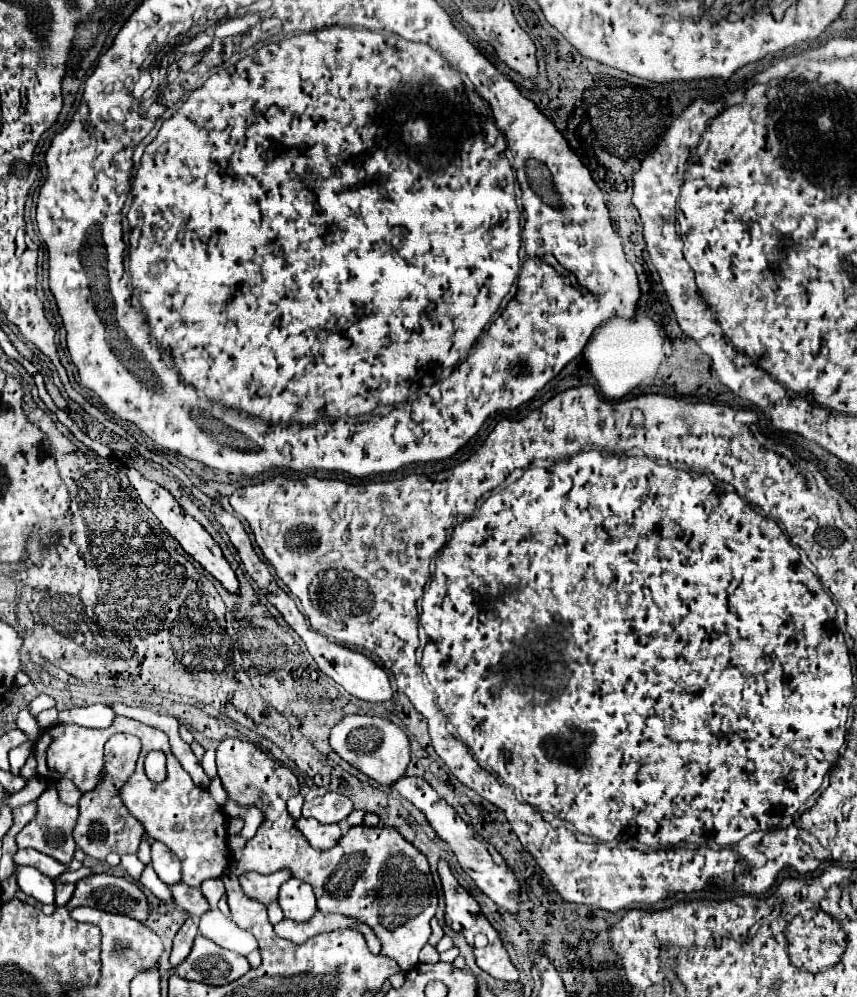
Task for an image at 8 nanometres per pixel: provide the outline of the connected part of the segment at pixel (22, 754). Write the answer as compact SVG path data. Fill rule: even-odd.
M23 743L23 745L15 747L15 749L11 749L11 751L9 751L9 765L11 765L9 773L11 773L11 775L19 775L21 767L25 765L25 761L27 761L27 757L29 757L31 753L33 753L33 745L31 745L31 743Z

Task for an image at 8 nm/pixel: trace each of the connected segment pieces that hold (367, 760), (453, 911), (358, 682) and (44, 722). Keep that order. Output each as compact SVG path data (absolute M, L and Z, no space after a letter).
M349 715L341 719L331 729L329 745L341 759L381 785L393 785L405 775L405 769L409 765L409 739L405 731L383 717Z
M445 859L439 861L439 877L443 883L443 893L445 893L445 903L447 903L447 915L445 915L445 923L453 929L453 931L461 931L463 929L463 915L465 913L479 913L479 905L477 901L457 883L457 879L453 877L449 863Z
M307 618L311 630L313 633L303 633L303 631L297 631L303 639L305 639L305 643L307 643L307 649L309 649L309 653L313 655L313 659L317 661L317 667L325 673L325 675L329 675L335 683L339 683L345 691L349 691L351 695L355 695L355 697L359 697L359 699L363 699L363 701L369 701L369 703L381 703L381 701L389 701L391 697L393 697L393 691L391 691L391 687L389 687L389 675L387 675L387 671L385 669L381 669L373 659L369 659L369 657L365 657L363 653L359 653L359 650L349 649L347 645L339 645L336 641L333 643L333 647L325 647L327 645L327 641L325 641L324 635L321 635L318 631L315 631L310 624L309 619Z
M47 709L47 711L41 711L41 713L37 715L37 723L39 723L39 727L47 729L47 727L55 725L55 723L57 723L57 715L59 715L59 711L57 711L57 709Z

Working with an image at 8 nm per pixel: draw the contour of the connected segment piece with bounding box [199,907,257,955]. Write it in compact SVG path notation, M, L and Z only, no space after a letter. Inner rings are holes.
M217 907L207 911L207 915L203 915L203 919L199 919L199 933L217 943L223 949L235 951L239 955L249 955L251 951L257 949L257 939L239 929L229 917L225 917Z

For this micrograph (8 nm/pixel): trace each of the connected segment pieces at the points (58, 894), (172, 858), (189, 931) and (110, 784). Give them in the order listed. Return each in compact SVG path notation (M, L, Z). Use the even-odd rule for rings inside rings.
M55 883L55 905L65 907L73 895L73 889L75 885L71 883Z
M153 841L151 851L153 851L151 865L153 865L155 873L159 875L159 879L163 883L167 883L169 887L175 883L181 883L181 863L179 863L177 855L159 841Z
M187 919L173 939L173 951L171 951L171 965L173 967L177 967L179 963L183 963L183 959L187 959L187 955L191 953L195 935L197 935L197 925L193 919Z
M113 735L104 747L104 776L99 787L91 793L83 793L79 801L79 819L73 829L73 839L77 847L93 859L105 859L109 853L137 853L139 841L145 835L143 827L139 827L137 819L119 799L120 789L135 769L139 749L141 743L133 735Z

